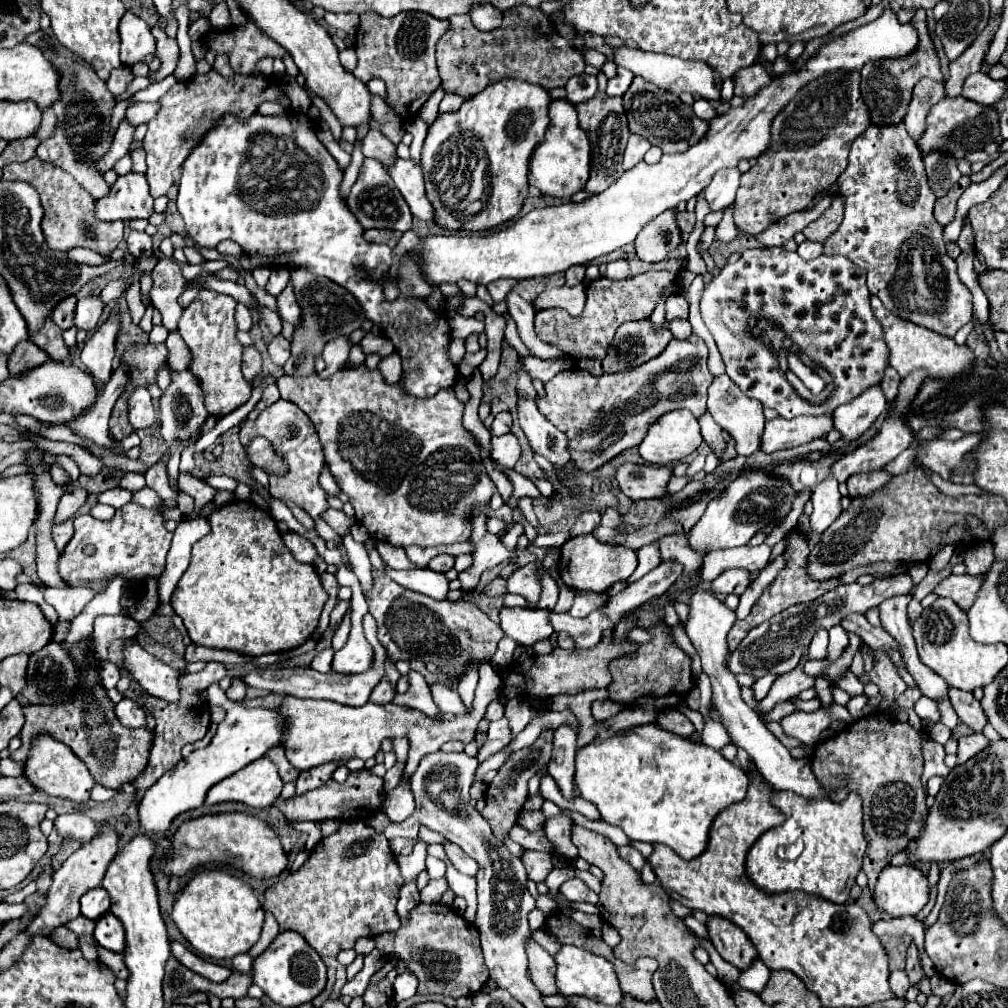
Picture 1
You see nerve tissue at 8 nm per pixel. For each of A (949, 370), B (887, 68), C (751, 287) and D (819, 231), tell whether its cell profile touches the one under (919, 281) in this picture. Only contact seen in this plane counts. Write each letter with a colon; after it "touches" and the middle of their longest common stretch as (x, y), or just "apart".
A: touches (910, 320)
B: touches (886, 125)
C: touches (855, 264)
D: touches (843, 215)

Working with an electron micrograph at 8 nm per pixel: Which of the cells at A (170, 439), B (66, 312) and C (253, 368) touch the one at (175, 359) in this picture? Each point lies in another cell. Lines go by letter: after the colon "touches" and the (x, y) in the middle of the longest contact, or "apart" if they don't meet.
A: touches (178, 370)
B: apart
C: apart

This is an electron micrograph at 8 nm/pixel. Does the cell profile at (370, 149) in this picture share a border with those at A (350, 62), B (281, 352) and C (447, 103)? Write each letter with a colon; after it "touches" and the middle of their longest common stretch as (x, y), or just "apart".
A: apart
B: apart
C: apart

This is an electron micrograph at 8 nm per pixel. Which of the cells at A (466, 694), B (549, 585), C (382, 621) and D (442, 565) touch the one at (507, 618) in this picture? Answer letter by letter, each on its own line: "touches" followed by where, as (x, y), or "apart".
A: apart
B: touches (542, 609)
C: touches (501, 629)
D: apart

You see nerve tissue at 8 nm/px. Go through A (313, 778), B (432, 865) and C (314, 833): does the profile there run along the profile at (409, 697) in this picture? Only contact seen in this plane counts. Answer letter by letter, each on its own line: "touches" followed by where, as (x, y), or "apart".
A: apart
B: apart
C: apart

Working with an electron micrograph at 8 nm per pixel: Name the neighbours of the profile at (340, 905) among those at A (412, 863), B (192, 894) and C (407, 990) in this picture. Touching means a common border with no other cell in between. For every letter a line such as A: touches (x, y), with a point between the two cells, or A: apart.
A: touches (399, 869)
B: touches (261, 905)
C: apart

